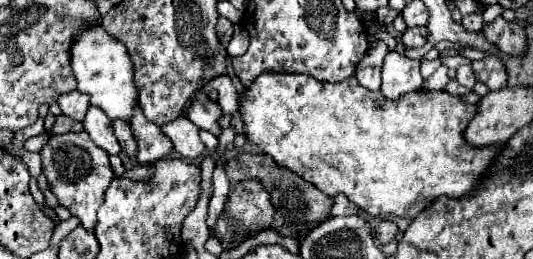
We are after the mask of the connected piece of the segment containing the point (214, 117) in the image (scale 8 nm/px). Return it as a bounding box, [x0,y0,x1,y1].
[188,93,222,137]

